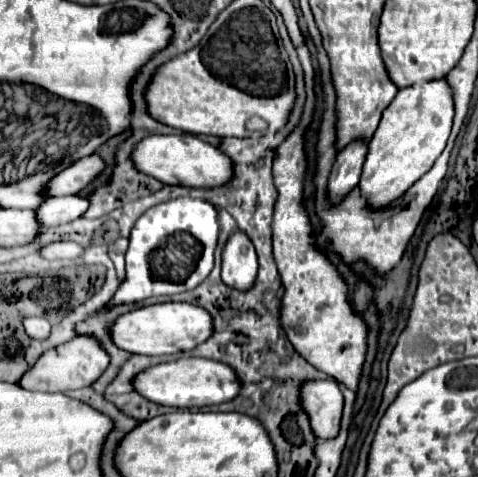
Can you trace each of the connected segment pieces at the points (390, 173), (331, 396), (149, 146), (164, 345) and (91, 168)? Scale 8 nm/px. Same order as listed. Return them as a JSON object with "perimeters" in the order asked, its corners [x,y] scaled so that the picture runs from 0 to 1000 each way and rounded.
{"perimeters":[[[[931,164],[864,176],[831,193],[822,214],[801,235],[797,260],[772,298],[772,323],[759,344],[751,390],[764,403],[772,428],[814,428],[831,411],[847,407],[847,398],[868,377],[897,361],[935,302],[948,243],[948,184]]],[[[651,797],[634,822],[638,864],[646,864],[655,906],[676,922],[697,922],[713,897],[718,826],[701,797]]],[[[400,281],[379,285],[312,285],[278,319],[287,356],[328,373],[341,386],[395,394],[454,394],[487,377],[487,335],[454,306],[441,306]]],[[[349,633],[349,637],[303,642],[245,667],[232,696],[241,721],[274,742],[349,746],[349,742],[379,742],[404,734],[429,713],[437,713],[446,700],[446,667],[421,642],[391,633]]],[[[195,323],[182,327],[178,335],[161,335],[153,352],[132,356],[103,382],[103,411],[144,411],[144,407],[165,407],[178,398],[195,377],[203,377],[220,361],[224,344],[211,327]]]]}

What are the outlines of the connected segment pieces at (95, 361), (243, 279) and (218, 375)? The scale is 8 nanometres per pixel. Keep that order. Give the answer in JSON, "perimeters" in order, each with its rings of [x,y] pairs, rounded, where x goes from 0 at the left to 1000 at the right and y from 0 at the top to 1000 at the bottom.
{"perimeters":[[[[165,700],[153,713],[144,713],[140,721],[128,721],[119,730],[98,734],[69,771],[61,771],[48,792],[44,792],[44,809],[52,818],[86,818],[86,822],[136,822],[136,818],[161,818],[161,813],[178,813],[190,809],[228,767],[228,742],[215,734],[211,717],[203,713],[203,704],[186,704],[186,700]]],[[[504,482],[492,486],[467,524],[467,591],[504,612],[525,608],[538,587],[538,566],[542,549],[525,503]]],[[[374,751],[366,759],[328,763],[287,784],[282,813],[324,847],[358,855],[425,855],[487,839],[504,822],[504,797],[479,763],[433,751]]]]}

